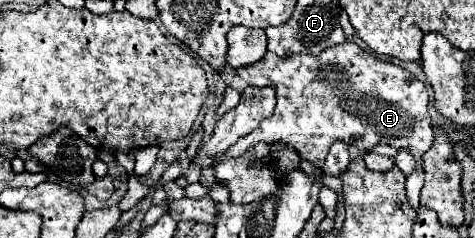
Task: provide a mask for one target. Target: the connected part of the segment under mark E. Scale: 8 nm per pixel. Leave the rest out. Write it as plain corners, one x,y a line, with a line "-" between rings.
345,41
341,45
333,45
325,51
321,51
319,55
277,57
275,53
267,51
265,57
259,59
257,63
237,69
237,75
253,87
275,87
277,111
273,111
273,115
267,121
263,121
255,131
241,137
233,147
229,147
227,151
221,151
217,157
213,157
213,165
227,161
227,159
241,157
249,151
249,147
253,147
257,143
283,141
283,143
295,147
301,153
301,157
311,161
315,167
323,167
325,157
329,153
329,147
337,139
357,145
359,151
363,151
363,153
371,151
371,147
375,147
377,143
389,143
395,149
401,149
401,147
411,149
411,153
417,159
417,169
407,177
405,187
407,187
409,205
415,211
419,209
419,191
421,191
421,183
423,183
423,179
421,179
421,155
425,151
429,151
429,147
433,145
433,129
431,129
431,117
427,113
427,103
429,103
427,89
407,69
403,69
391,61
379,59
377,55
361,49
355,41

